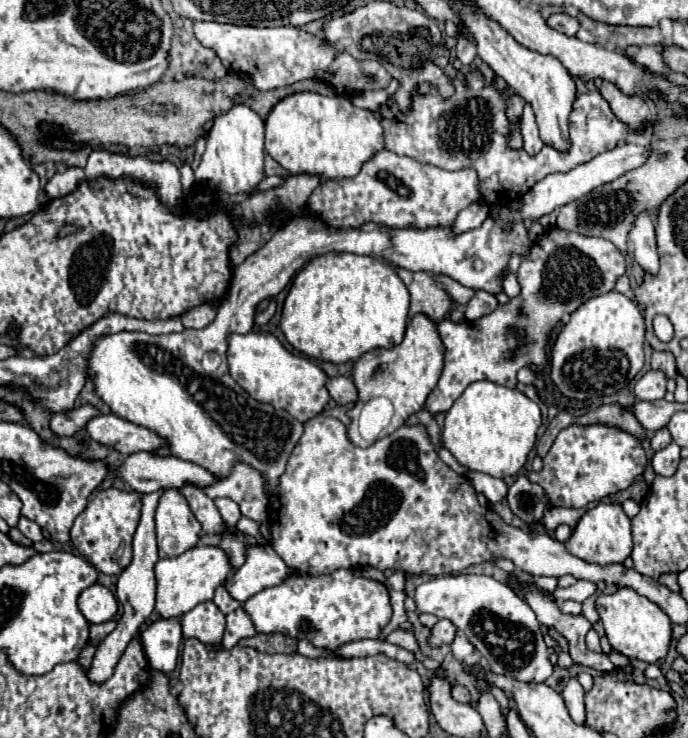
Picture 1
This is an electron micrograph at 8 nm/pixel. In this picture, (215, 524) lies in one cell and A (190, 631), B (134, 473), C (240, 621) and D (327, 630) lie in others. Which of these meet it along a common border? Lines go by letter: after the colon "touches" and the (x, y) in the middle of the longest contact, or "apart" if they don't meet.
A: apart
B: touches (189, 484)
C: apart
D: apart

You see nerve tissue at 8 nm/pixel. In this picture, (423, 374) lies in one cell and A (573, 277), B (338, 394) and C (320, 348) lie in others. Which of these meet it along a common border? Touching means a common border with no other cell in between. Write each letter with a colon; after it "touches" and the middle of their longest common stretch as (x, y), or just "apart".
A: touches (442, 364)
B: touches (355, 387)
C: touches (384, 347)

